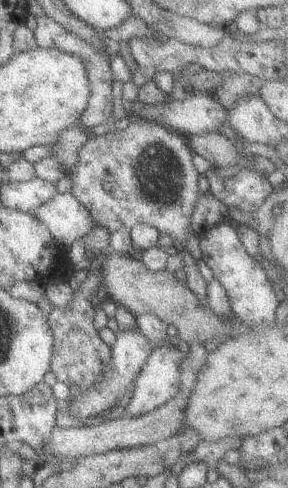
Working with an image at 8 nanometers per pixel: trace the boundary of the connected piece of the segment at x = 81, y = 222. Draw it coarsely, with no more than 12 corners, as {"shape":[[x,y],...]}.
{"shape":[[70,192],[26,212],[64,248],[96,227]]}

